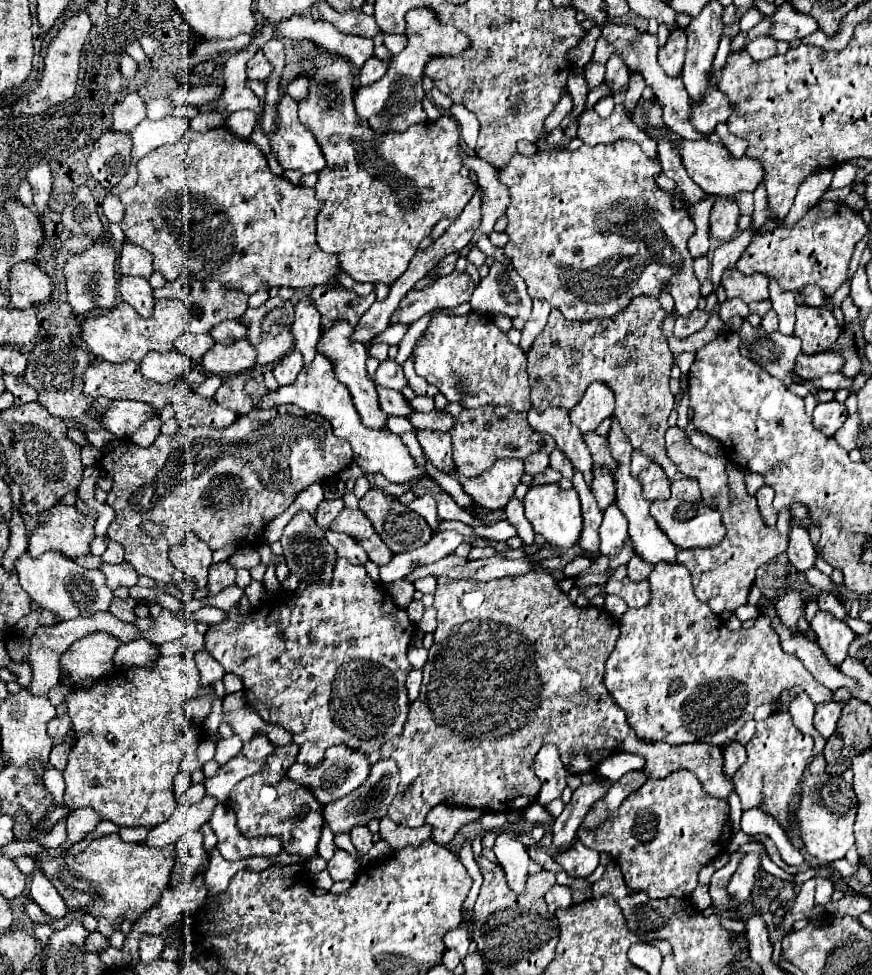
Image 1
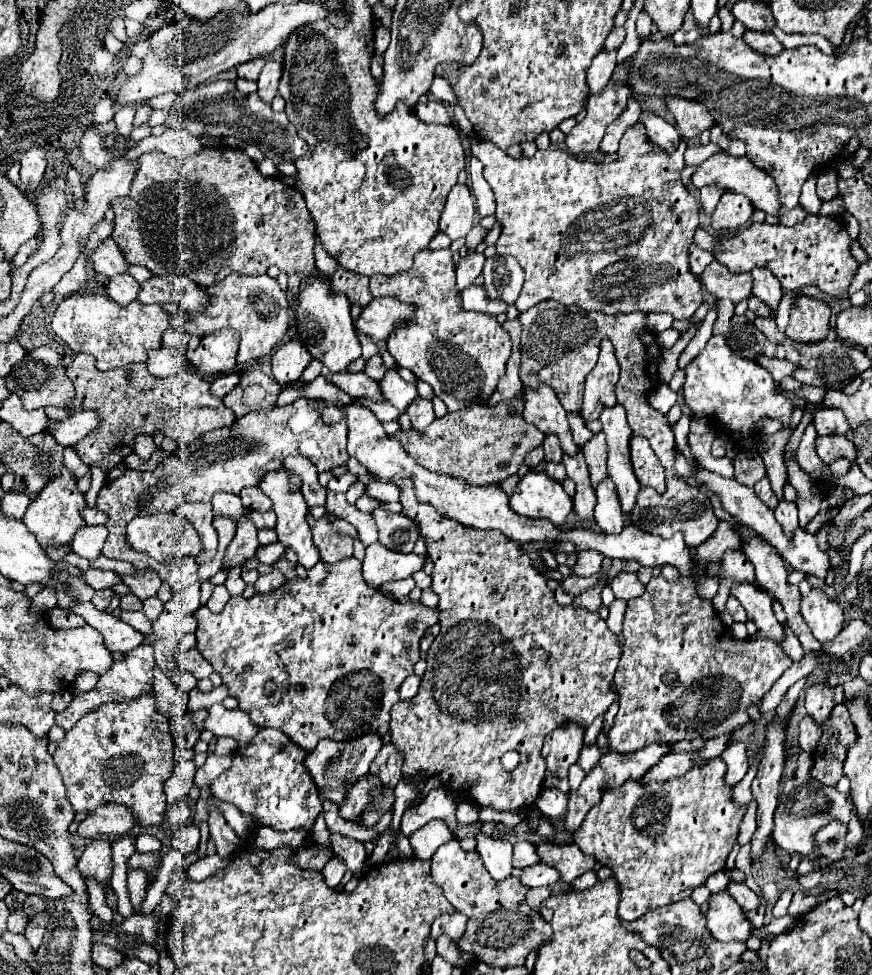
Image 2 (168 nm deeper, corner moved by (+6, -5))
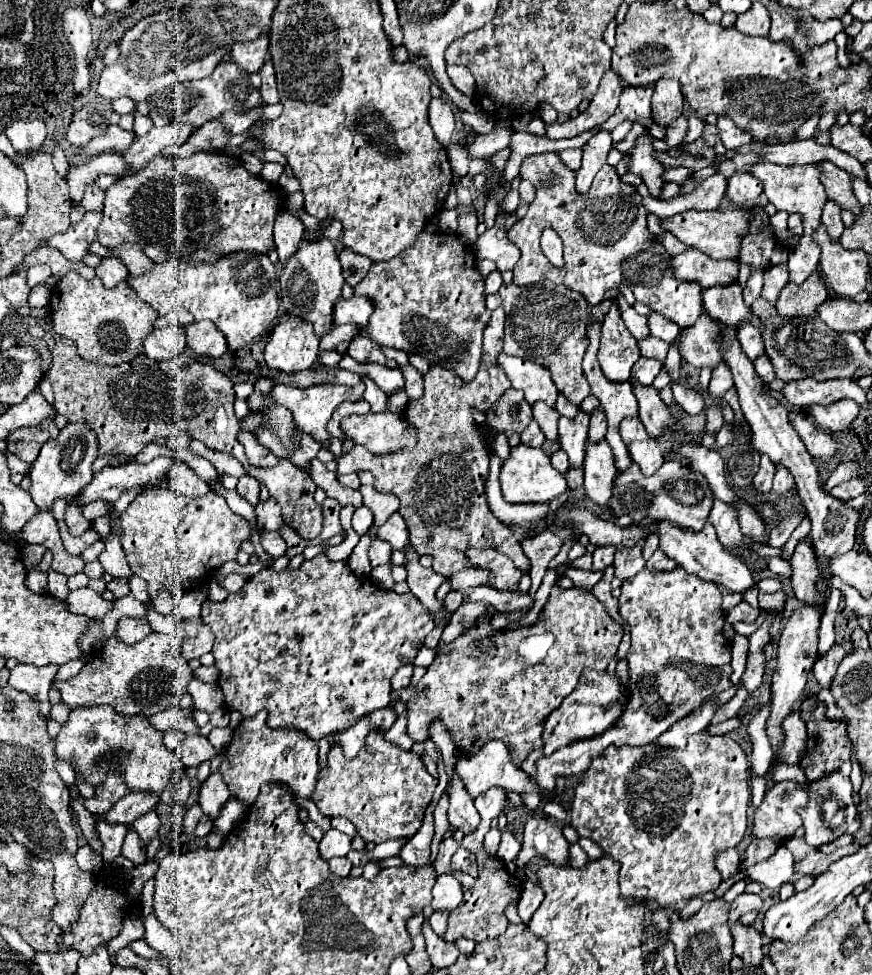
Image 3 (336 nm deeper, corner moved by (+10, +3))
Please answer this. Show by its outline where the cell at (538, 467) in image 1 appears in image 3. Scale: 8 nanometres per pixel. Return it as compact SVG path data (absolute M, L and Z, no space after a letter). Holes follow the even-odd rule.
M532 421L532 423L526 427L526 431L520 435L520 439L522 439L522 445L528 445L528 447L542 447L542 443L546 441L546 437L544 437L544 433L540 431L540 427L538 427L536 421Z

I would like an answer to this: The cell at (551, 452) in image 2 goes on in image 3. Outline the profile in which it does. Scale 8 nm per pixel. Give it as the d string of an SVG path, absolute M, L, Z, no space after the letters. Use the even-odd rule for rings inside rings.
M536 403L532 407L534 411L534 421L540 425L542 433L546 435L548 441L558 441L558 419L560 413L552 407L548 407L546 403Z

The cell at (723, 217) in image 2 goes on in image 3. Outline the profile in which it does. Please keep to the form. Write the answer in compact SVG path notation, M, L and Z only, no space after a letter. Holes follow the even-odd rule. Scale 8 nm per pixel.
M734 173L728 179L726 199L738 207L752 207L762 193L762 183L750 173Z

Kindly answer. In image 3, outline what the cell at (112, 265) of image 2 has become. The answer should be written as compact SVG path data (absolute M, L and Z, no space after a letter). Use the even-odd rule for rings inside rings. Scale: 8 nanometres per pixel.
M88 211L78 225L72 225L64 235L54 235L46 245L60 249L70 261L84 261L90 255L90 245L98 241L96 229L102 221L102 213Z

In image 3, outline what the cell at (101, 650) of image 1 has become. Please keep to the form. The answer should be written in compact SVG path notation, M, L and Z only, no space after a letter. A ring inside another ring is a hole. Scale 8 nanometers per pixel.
M132 617L120 619L116 625L116 631L114 631L114 635L118 635L118 639L122 639L122 643L126 643L126 645L134 645L136 641L144 639L150 633L152 633L152 629L150 629L148 621L132 619Z

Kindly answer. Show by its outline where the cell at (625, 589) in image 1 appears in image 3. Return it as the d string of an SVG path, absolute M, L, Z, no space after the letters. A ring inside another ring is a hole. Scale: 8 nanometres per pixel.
M638 543L636 547L618 547L616 557L614 557L614 577L626 581L634 575L638 575L644 569L644 559L642 559L642 545Z

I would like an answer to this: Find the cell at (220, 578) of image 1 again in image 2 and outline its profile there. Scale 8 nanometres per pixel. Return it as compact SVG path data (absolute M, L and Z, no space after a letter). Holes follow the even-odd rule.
M242 515L240 521L238 521L238 531L236 531L236 537L234 541L230 543L228 551L226 551L226 557L224 557L224 567L232 569L236 565L240 565L242 561L246 559L252 559L256 549L258 549L258 529L256 525L246 517Z

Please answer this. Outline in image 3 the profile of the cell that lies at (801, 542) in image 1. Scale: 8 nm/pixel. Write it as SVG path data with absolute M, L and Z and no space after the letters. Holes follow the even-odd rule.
M778 465L778 467L776 467L776 475L774 475L774 487L772 487L772 491L778 493L778 495L786 495L786 493L790 493L792 489L794 489L794 479L792 479L792 475L790 475L782 465Z

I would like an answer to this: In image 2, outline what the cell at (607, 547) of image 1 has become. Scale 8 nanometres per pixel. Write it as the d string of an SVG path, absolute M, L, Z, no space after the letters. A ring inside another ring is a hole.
M606 477L598 487L596 487L596 497L598 503L594 507L594 519L600 525L604 533L620 533L626 525L626 517L622 515L620 509L620 499L616 493L616 487L610 477Z

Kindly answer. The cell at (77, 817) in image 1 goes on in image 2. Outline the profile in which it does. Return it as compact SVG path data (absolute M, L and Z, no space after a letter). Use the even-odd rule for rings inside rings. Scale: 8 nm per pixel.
M106 803L98 807L98 811L90 813L80 825L78 833L82 837L122 837L136 825L134 813L128 811L128 807L120 807L118 803Z

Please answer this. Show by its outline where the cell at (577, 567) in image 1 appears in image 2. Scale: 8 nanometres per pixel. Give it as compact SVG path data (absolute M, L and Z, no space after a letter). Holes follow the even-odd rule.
M582 551L582 553L578 553L578 561L574 565L576 575L578 577L590 577L590 575L598 573L600 567L602 567L602 559L604 559L604 555L596 553L596 551Z

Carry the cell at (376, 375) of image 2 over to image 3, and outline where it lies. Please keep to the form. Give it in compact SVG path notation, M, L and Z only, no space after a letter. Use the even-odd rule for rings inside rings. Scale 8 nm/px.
M358 335L358 337L352 339L350 349L348 349L348 355L354 357L358 363L364 363L364 361L368 359L372 347L374 347L374 343L372 343L370 337L366 337L366 335Z

